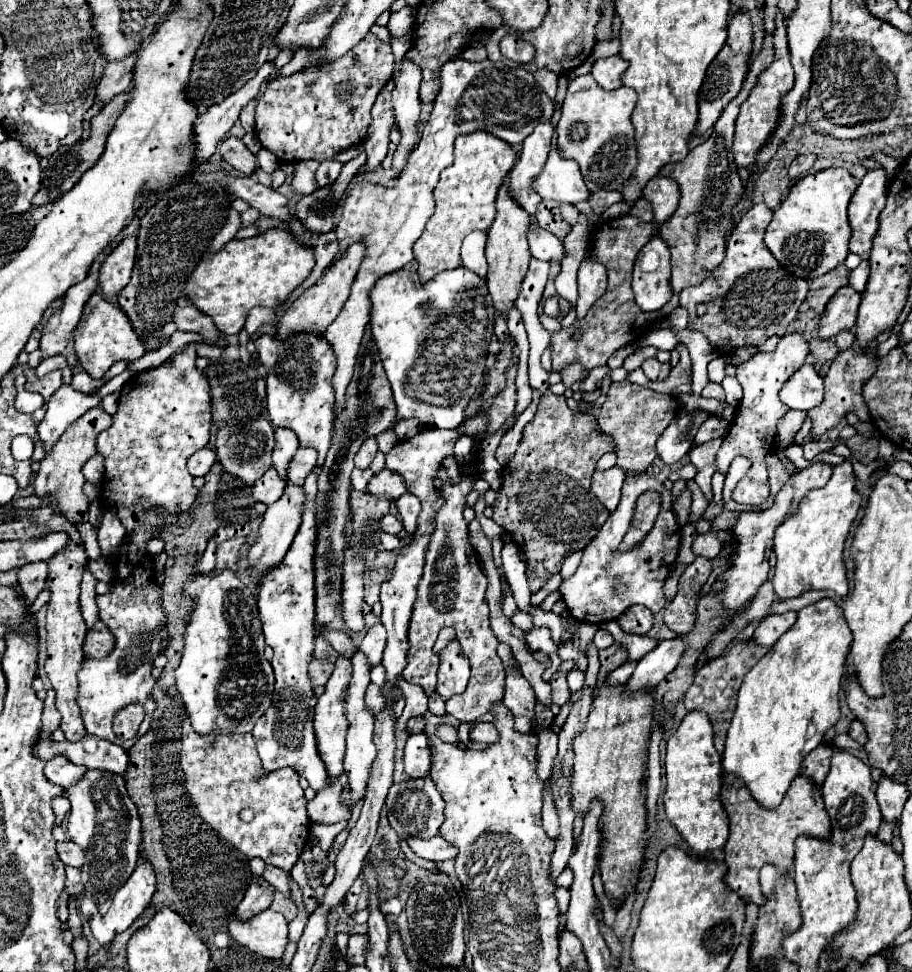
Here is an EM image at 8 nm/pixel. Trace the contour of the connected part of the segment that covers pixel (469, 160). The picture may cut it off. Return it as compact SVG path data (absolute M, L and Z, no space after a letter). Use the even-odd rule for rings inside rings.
M483 131L459 135L455 139L455 161L443 169L441 179L433 191L435 213L425 225L423 235L417 239L413 253L417 261L417 275L427 283L443 269L461 267L461 241L473 231L487 231L495 219L495 197L503 177L515 165L517 155L509 143L487 135Z

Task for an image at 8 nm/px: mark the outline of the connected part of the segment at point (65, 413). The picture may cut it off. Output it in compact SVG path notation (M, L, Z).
M61 385L57 393L49 399L45 419L39 423L37 433L43 443L45 455L49 455L59 439L59 435L87 409L100 404L101 397L89 397L85 393L75 391L71 385Z

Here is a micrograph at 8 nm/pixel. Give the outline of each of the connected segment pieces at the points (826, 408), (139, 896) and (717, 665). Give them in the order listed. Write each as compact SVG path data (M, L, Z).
M851 347L835 357L835 361L829 367L829 373L825 375L825 399L823 399L823 403L813 407L811 411L807 411L811 421L813 421L811 439L819 439L821 435L835 429L849 412L854 412L862 422L871 421L868 407L862 395L862 387L863 383L875 373L875 369L877 369L877 361L873 357L873 347L869 351L859 351L857 347Z
M143 859L143 861L135 867L135 871L133 871L133 875L127 879L127 883L115 893L115 897L113 897L111 907L107 909L107 913L101 915L101 911L97 909L97 903L93 903L93 901L91 901L89 897L85 897L85 895L79 897L79 901L81 901L81 907L79 907L79 909L81 909L83 917L87 919L87 923L89 923L93 937L95 937L103 947L107 947L117 933L125 931L125 929L149 907L149 903L151 903L151 899L153 899L153 893L155 893L155 869L151 867L149 861Z
M737 641L725 655L711 659L707 665L703 665L693 679L693 685L687 689L683 703L687 711L705 711L709 715L709 721L713 725L715 733L715 749L721 753L725 745L725 733L731 723L731 715L735 711L737 703L737 689L743 681L743 677L749 673L749 669L767 653L767 649L755 645L753 641Z

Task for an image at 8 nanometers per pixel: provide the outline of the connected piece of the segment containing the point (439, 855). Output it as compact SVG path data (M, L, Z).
M439 835L435 839L407 839L407 843L419 857L435 861L435 863L455 857L455 847L451 847Z

